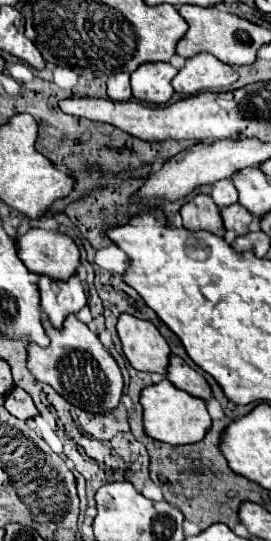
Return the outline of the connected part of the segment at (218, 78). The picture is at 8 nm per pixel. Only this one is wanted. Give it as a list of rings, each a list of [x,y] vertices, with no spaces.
[[[197,53],[187,59],[179,73],[173,77],[173,89],[183,95],[197,95],[207,89],[227,87],[237,81],[237,71],[221,63],[217,57],[209,53]]]

